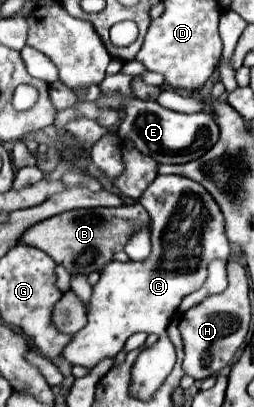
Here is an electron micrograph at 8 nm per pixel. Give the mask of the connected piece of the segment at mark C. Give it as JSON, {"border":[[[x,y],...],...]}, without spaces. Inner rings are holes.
{"border":[[[158,175],[154,179],[154,183],[142,193],[138,203],[152,217],[152,225],[150,225],[152,255],[150,255],[150,259],[146,259],[146,263],[112,261],[102,269],[100,281],[92,289],[88,325],[84,329],[80,329],[64,349],[64,359],[70,361],[72,365],[82,365],[82,367],[92,369],[102,359],[116,357],[124,349],[126,339],[138,331],[164,335],[182,297],[186,297],[188,293],[202,287],[202,283],[208,275],[210,261],[214,261],[214,259],[228,261],[230,259],[232,251],[230,251],[230,243],[224,235],[222,211],[218,211],[218,205],[214,203],[210,193],[200,183],[194,183],[192,179],[186,179],[182,175]]]}

